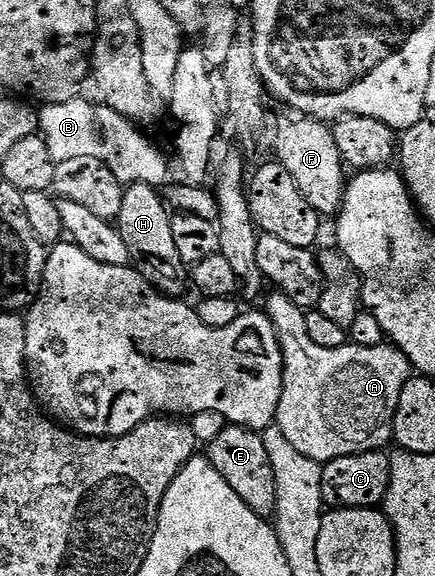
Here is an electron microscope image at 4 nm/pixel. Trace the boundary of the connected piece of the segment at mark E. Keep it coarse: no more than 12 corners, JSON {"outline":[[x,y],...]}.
{"outline":[[228,425],[206,447],[250,510],[276,506],[273,467],[258,431]]}

